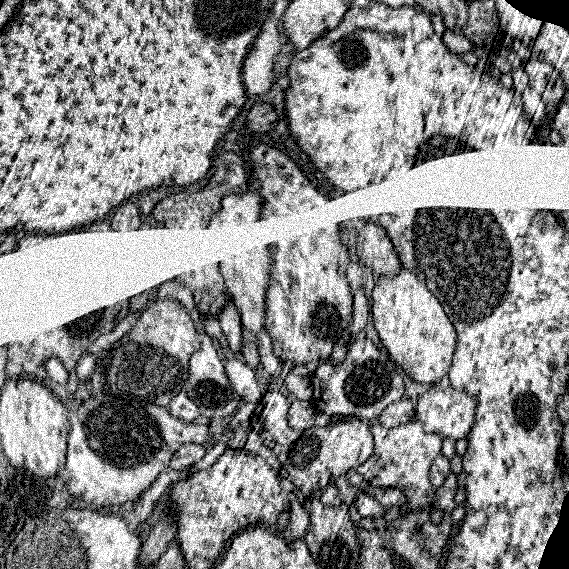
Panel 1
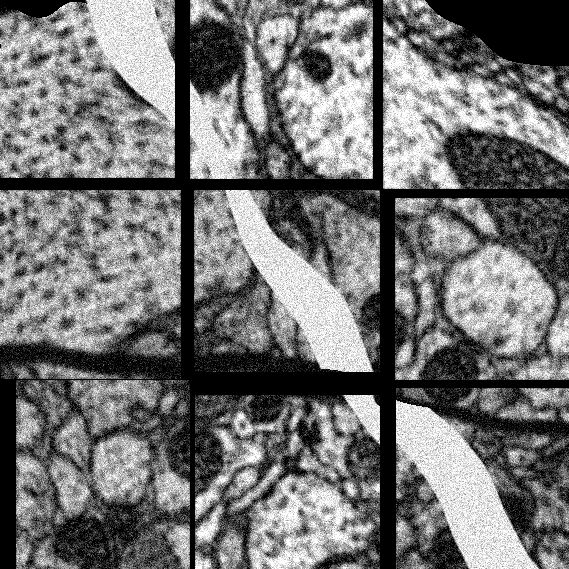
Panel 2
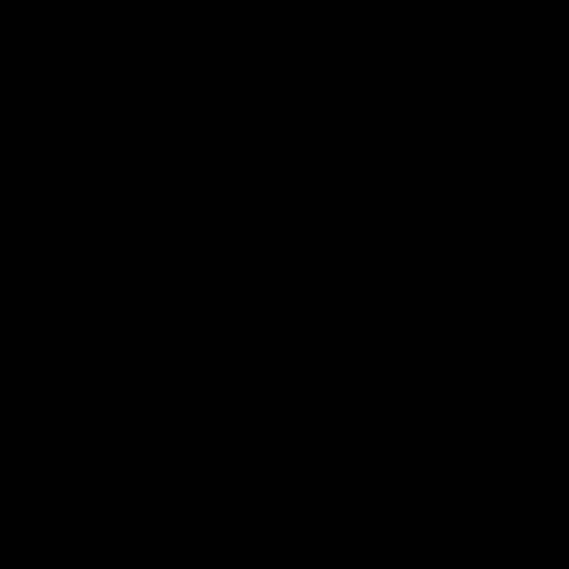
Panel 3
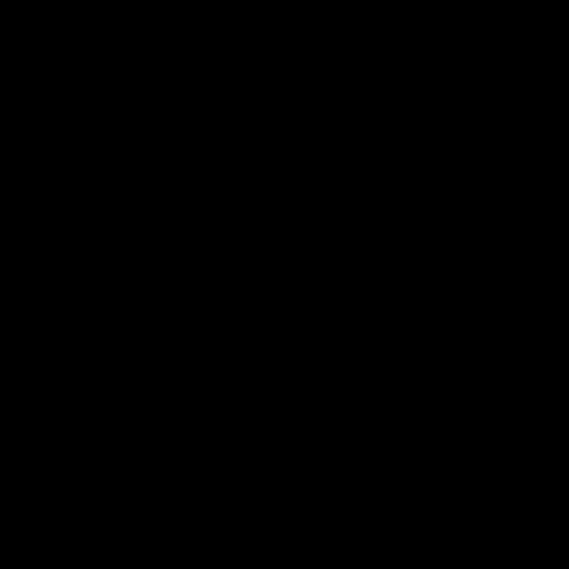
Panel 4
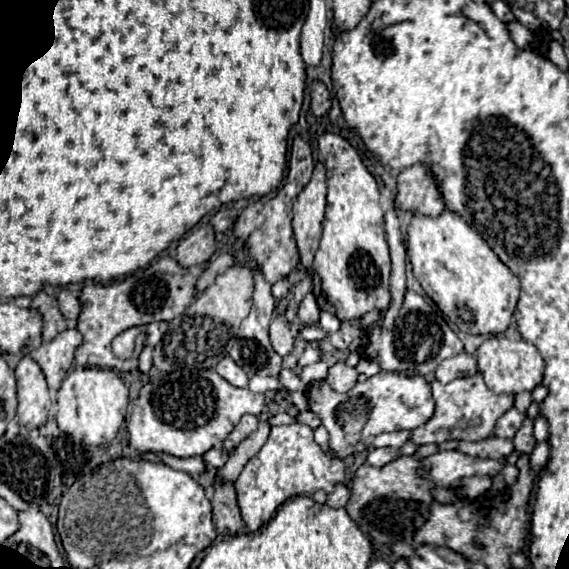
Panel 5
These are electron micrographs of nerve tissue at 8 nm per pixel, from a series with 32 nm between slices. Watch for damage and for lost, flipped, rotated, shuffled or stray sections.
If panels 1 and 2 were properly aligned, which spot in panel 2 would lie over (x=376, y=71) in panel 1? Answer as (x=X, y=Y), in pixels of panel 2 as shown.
(x=344, y=75)

